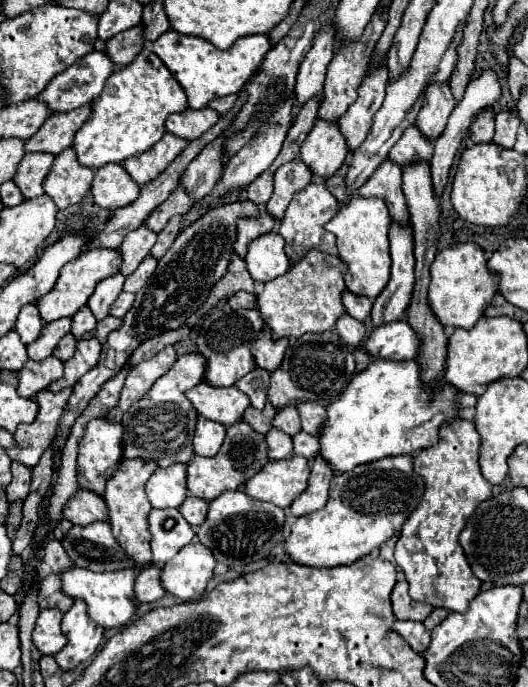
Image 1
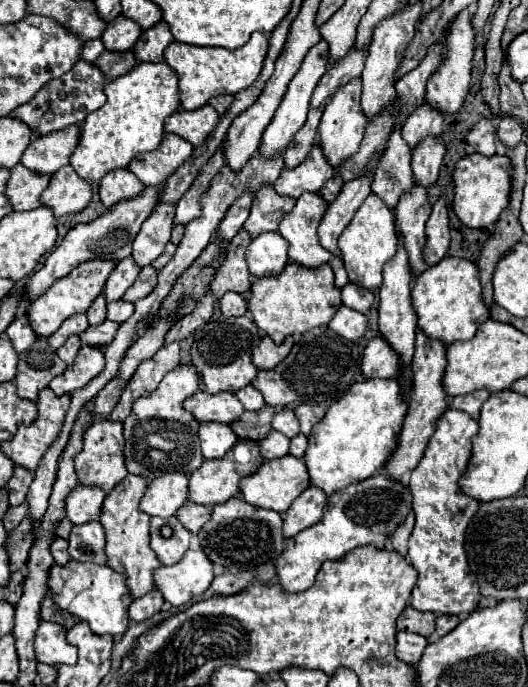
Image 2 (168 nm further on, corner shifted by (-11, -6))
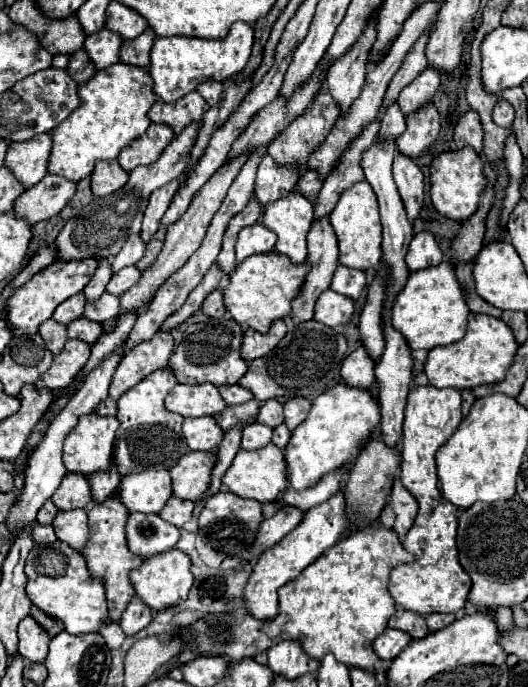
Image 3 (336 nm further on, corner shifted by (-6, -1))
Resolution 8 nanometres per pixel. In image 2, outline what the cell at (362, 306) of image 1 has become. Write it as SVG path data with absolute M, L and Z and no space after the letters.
M347 283L341 289L341 299L343 299L343 305L347 305L347 307L351 307L351 309L367 315L369 307L373 303L373 293L367 291L365 287L355 285L355 283Z

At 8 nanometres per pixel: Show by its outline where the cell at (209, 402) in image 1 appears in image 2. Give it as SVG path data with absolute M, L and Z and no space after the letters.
M197 391L195 395L183 401L183 409L189 411L197 421L219 421L231 423L243 413L243 405L235 399L233 393L215 393Z

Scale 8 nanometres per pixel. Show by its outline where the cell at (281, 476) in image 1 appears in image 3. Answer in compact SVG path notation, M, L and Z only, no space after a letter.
M266 446L262 450L240 450L232 462L232 466L226 470L222 482L228 486L230 492L238 494L240 498L252 498L262 504L274 504L282 500L282 494L288 486L288 464L284 458L284 452L278 446Z

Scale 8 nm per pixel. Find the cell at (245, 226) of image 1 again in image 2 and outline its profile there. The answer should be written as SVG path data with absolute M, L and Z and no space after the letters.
M261 185L251 207L251 215L245 221L245 229L251 237L257 237L263 231L277 231L281 219L293 209L293 205L295 199L279 195L271 185Z

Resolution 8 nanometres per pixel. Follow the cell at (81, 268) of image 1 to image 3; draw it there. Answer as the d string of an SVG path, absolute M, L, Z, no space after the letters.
M84 258L84 260L76 260L70 264L60 264L54 262L48 268L40 270L32 280L28 280L22 288L18 288L14 292L14 296L8 300L8 314L6 320L10 322L10 328L14 332L14 336L30 336L30 334L38 334L38 328L42 322L50 320L56 306L62 304L66 298L72 298L74 294L80 294L84 290L84 286L90 282L90 278L94 276L98 268L98 262L94 258Z

